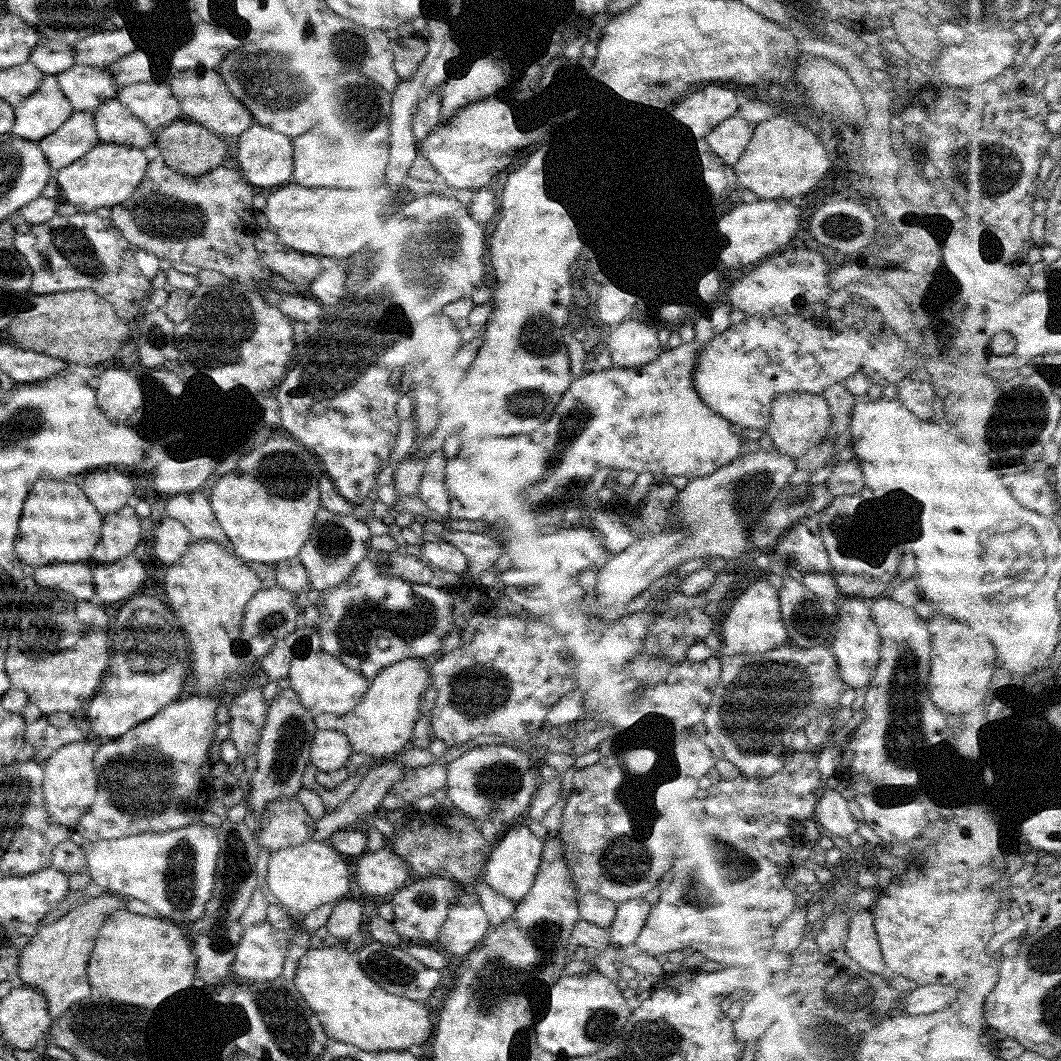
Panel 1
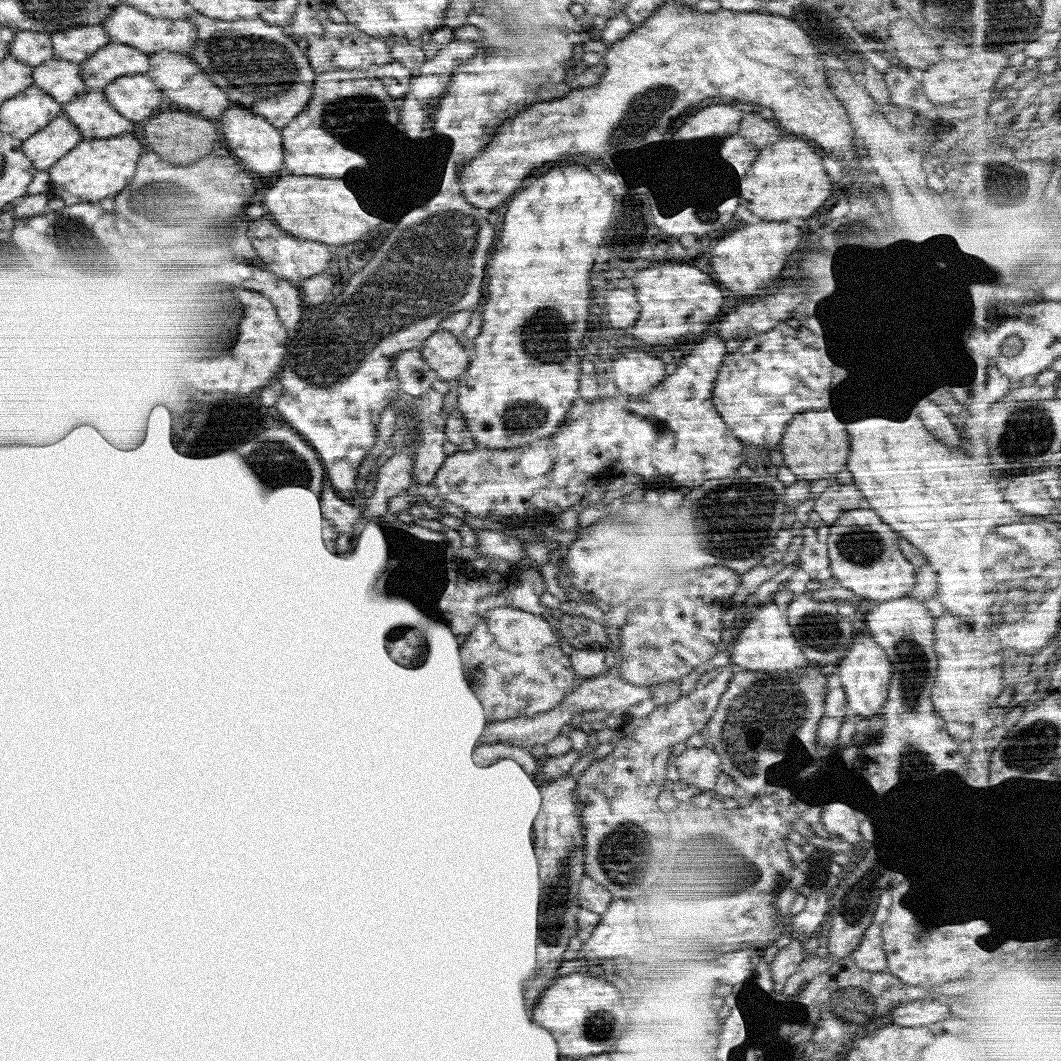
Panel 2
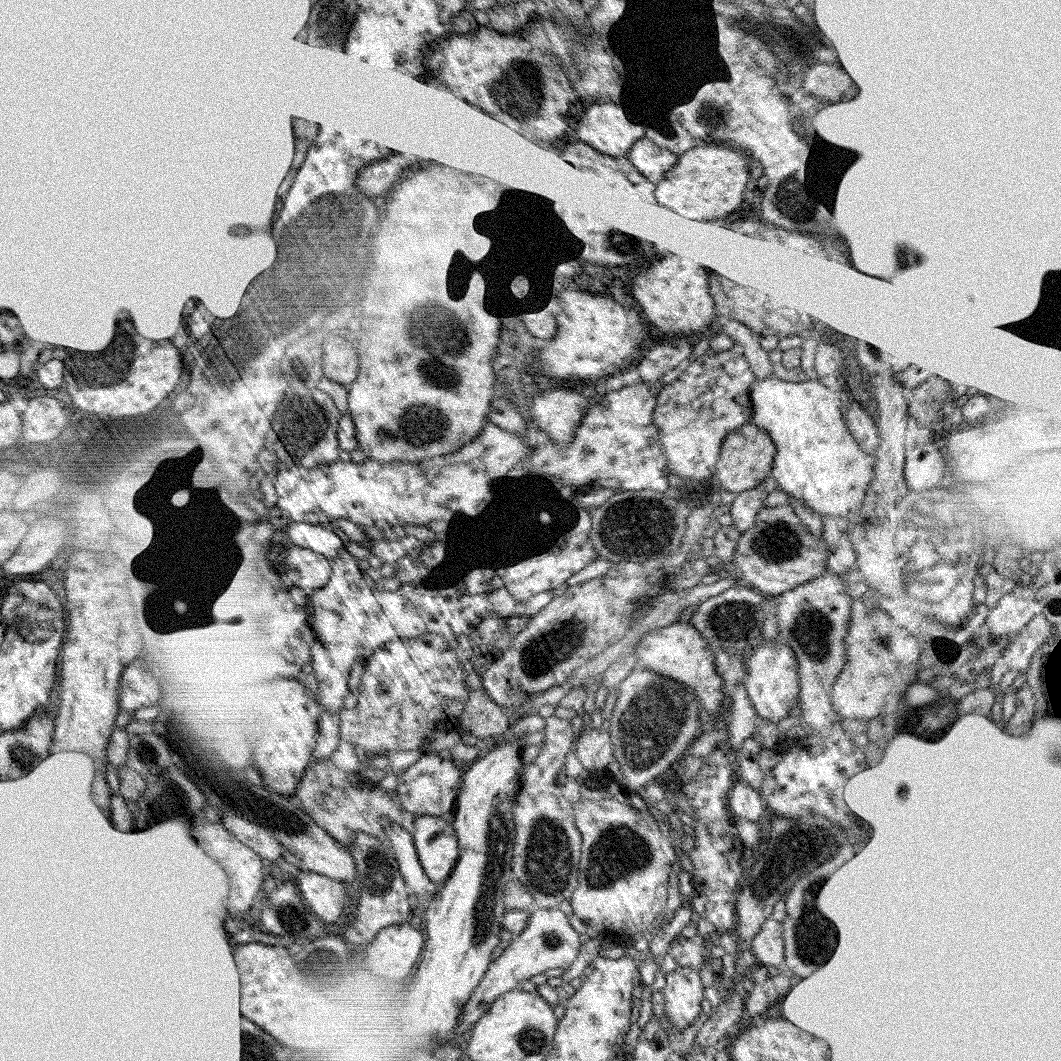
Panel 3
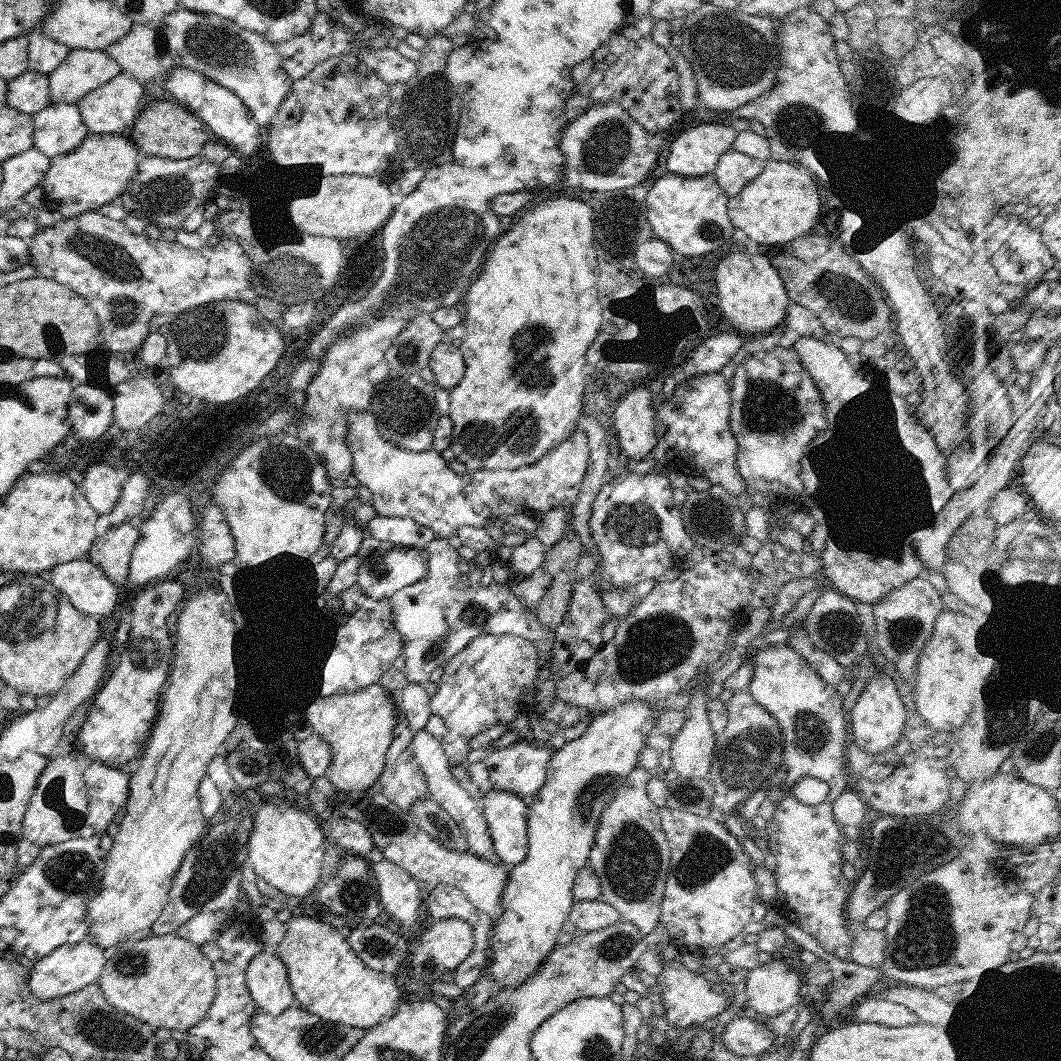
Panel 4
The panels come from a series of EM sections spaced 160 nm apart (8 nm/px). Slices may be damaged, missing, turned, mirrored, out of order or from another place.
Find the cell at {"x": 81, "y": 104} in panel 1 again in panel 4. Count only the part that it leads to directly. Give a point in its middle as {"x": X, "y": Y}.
{"x": 30, "y": 94}

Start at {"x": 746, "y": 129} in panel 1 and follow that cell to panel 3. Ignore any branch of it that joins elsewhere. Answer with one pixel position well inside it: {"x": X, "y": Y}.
{"x": 651, "y": 160}

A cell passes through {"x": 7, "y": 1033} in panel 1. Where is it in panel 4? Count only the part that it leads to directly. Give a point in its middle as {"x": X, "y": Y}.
{"x": 69, "y": 969}

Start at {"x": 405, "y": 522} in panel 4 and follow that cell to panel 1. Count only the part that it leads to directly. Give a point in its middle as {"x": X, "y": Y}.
{"x": 443, "y": 555}

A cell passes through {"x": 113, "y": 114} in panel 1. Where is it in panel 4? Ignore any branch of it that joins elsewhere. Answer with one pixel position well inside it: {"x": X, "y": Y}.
{"x": 58, "y": 129}

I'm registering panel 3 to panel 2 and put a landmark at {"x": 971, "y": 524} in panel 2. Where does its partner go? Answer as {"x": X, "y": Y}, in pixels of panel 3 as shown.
{"x": 881, "y": 503}

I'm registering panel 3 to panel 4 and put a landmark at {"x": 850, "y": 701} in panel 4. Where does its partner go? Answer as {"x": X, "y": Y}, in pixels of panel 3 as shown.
{"x": 749, "y": 686}

